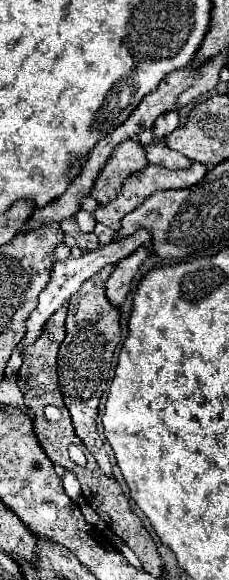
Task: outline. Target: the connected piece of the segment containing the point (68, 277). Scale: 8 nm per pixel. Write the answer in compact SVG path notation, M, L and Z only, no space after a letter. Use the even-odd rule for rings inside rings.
M136 231L136 235L132 235L132 237L116 239L116 241L112 241L110 245L98 247L98 249L94 249L94 251L90 251L90 253L78 257L78 259L76 259L76 257L68 257L66 261L56 261L56 263L52 265L52 269L50 269L50 281L46 283L44 291L40 293L38 307L32 311L32 315L30 315L30 319L28 319L28 323L26 323L26 335L24 335L24 339L18 343L18 347L24 349L26 345L32 345L32 343L38 339L38 335L40 335L44 323L50 319L50 315L54 315L54 313L62 307L62 303L68 301L68 299L80 289L80 285L82 285L86 279L94 277L94 275L96 275L100 269L104 269L106 265L116 265L118 261L122 261L124 257L128 257L130 253L134 253L140 245L146 245L146 243L150 243L150 241L152 241L152 237L150 237L146 231Z

